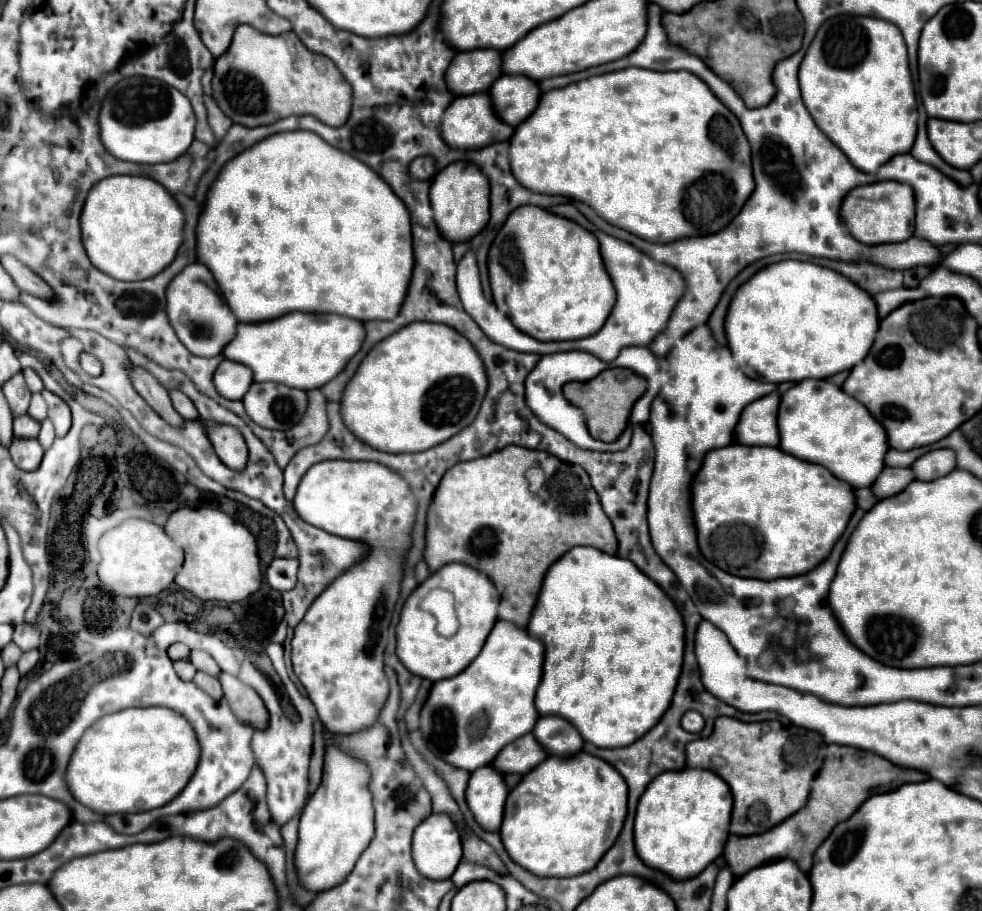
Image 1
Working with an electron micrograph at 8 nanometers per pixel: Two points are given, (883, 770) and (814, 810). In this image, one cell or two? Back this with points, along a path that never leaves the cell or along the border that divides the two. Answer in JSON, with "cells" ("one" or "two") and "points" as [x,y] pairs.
{"cells":"one","points":[[848,783]]}

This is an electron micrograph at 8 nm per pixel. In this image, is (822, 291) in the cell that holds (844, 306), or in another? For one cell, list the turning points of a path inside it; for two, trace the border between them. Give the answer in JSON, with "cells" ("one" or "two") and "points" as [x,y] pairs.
{"cells":"one","points":[[831,303]]}

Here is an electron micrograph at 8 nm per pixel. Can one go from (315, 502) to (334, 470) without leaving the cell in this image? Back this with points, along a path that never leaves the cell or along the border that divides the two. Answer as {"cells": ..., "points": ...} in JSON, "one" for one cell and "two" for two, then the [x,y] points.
{"cells":"one","points":[[331,486]]}

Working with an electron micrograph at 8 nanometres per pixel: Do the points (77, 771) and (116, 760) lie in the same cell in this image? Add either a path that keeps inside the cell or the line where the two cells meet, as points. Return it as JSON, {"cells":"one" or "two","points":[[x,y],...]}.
{"cells":"one","points":[[95,754]]}

